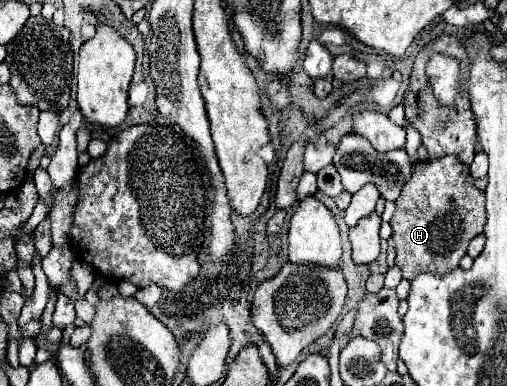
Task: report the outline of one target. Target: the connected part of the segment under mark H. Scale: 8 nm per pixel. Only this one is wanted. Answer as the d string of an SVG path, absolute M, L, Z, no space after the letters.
M442 156L428 162L414 164L410 180L404 184L400 198L396 200L396 212L390 220L392 226L392 242L396 250L396 264L402 268L402 274L406 280L414 280L420 272L432 272L432 274L446 274L454 268L458 268L462 256L466 254L468 242L484 232L486 224L486 204L484 204L484 192L476 188L470 180L464 178L464 172L468 166L464 166L456 156Z

